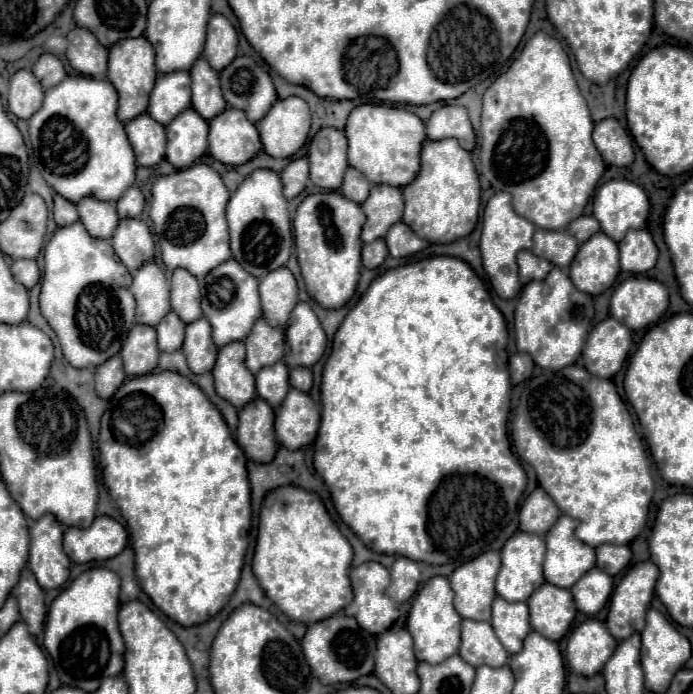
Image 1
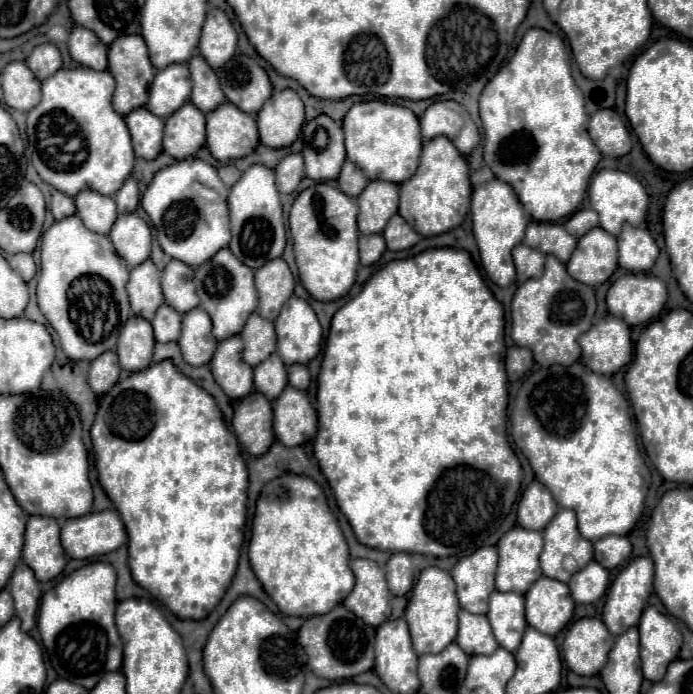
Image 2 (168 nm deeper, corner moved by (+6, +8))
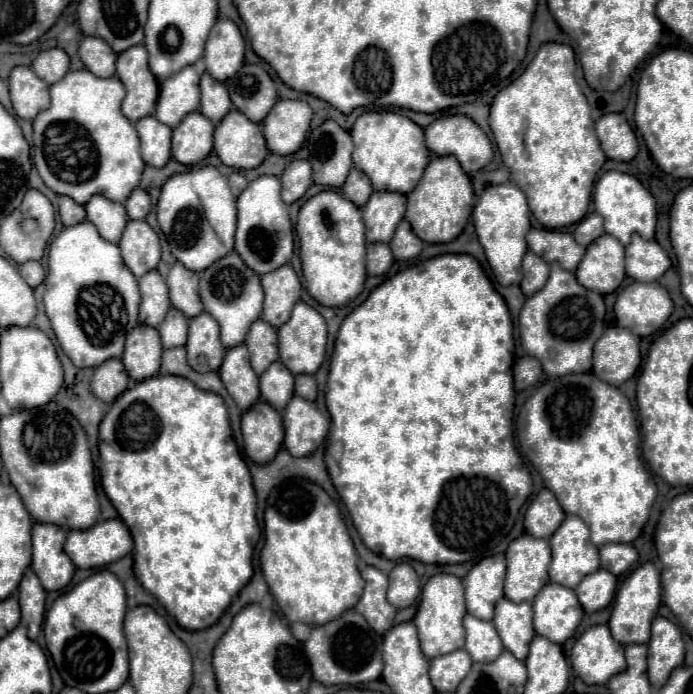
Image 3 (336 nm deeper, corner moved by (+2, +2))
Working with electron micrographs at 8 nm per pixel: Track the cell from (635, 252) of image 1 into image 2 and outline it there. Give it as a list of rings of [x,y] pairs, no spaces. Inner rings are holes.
[[[625,223],[621,235],[617,237],[619,243],[619,267],[629,271],[647,271],[653,267],[659,247],[651,233],[643,227],[633,227]]]

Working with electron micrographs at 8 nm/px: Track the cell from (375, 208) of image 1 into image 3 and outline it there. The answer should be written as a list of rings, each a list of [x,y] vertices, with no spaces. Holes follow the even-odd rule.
[[[373,193],[365,207],[361,207],[367,227],[367,243],[389,243],[397,223],[405,213],[403,193]]]

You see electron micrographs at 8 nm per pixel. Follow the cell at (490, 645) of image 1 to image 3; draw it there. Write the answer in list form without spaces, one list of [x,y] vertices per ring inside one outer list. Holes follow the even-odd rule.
[[[467,615],[463,619],[463,625],[467,631],[465,649],[475,663],[495,661],[503,653],[503,643],[491,621],[483,621],[473,615]]]

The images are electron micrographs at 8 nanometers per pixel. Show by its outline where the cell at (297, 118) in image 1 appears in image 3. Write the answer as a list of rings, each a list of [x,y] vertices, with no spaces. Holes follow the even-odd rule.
[[[279,99],[263,121],[265,141],[269,151],[277,155],[291,155],[301,149],[313,111],[305,101]]]

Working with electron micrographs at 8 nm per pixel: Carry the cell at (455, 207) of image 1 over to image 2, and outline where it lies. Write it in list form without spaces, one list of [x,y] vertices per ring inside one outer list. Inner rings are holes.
[[[445,135],[425,141],[417,173],[409,181],[401,183],[399,215],[425,237],[441,235],[463,223],[469,211],[469,199],[471,181],[465,157],[457,151],[457,147],[453,147],[449,139],[445,139]]]

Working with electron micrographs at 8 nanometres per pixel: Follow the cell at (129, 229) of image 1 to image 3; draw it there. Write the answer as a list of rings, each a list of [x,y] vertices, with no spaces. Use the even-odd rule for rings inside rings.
[[[129,221],[119,241],[119,249],[125,265],[135,277],[143,277],[145,273],[157,269],[161,259],[159,235],[147,221]]]

